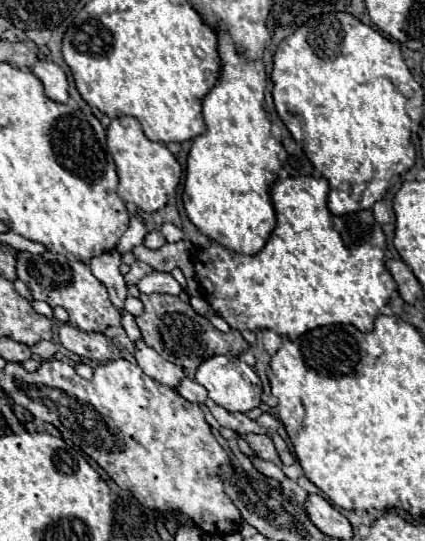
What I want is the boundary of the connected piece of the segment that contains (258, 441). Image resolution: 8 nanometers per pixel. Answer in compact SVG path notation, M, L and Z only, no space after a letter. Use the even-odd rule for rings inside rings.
M248 433L244 435L246 443L250 445L250 449L264 461L278 461L278 453L274 449L274 443L268 435L256 435L256 433Z

